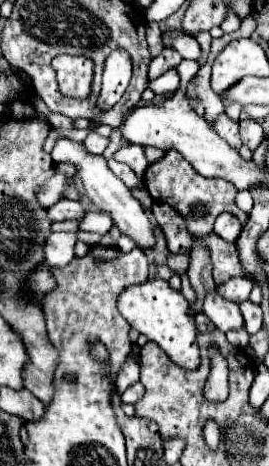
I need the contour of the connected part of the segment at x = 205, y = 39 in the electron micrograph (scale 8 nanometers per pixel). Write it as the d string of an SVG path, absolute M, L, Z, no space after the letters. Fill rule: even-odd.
M208 31L205 32L200 32L197 35L194 35L194 38L197 40L197 42L200 44L202 48L202 56L201 58L197 61L199 65L204 65L207 61L209 51L211 48L211 43L212 43L212 37Z

